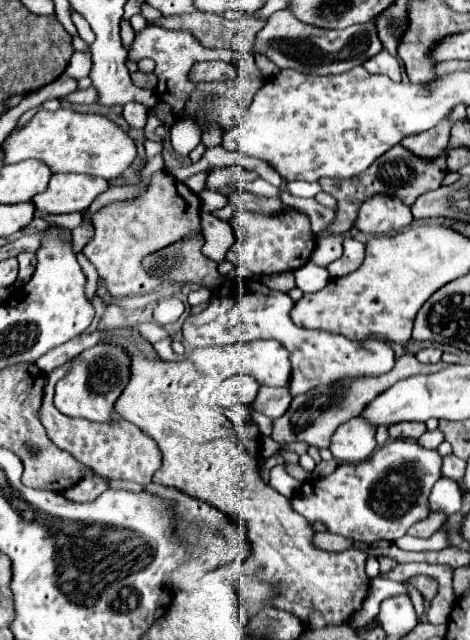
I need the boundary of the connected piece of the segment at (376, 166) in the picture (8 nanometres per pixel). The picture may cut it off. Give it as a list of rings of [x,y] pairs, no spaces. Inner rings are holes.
[[[395,145],[391,151],[387,151],[385,155],[381,155],[367,171],[363,171],[363,175],[355,175],[351,179],[321,179],[319,185],[323,187],[325,193],[333,195],[339,203],[339,209],[337,209],[337,215],[335,219],[331,221],[331,225],[327,227],[329,233],[337,235],[337,233],[345,233],[353,227],[353,221],[357,217],[357,211],[361,207],[361,203],[371,197],[371,195],[377,195],[377,193],[385,193],[385,195],[393,195],[393,197],[399,197],[403,203],[411,205],[415,203],[415,199],[431,189],[437,189],[441,187],[441,181],[443,177],[447,175],[447,167],[445,167],[445,153],[447,149],[443,151],[443,155],[435,161],[423,161],[419,157],[415,157],[413,153],[409,153],[407,149],[403,149],[401,145]]]

